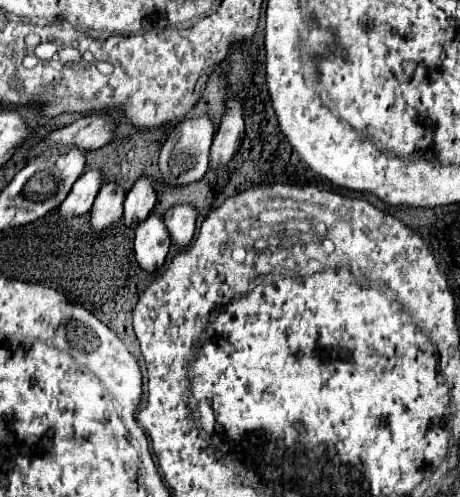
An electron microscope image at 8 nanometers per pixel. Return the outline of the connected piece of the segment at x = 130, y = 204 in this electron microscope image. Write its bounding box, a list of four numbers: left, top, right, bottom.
[123,172,157,228]

